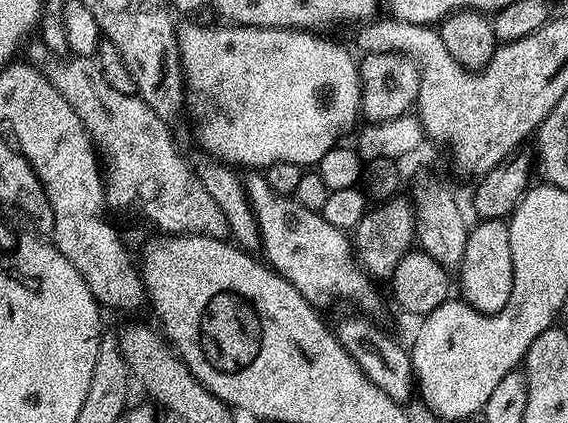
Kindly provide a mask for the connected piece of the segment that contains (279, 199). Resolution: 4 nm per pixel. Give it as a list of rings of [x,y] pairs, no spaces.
[[[248,171],[242,178],[260,224],[263,260],[281,273],[307,301],[349,301],[360,308],[357,310],[372,315],[380,305],[380,297],[372,286],[375,285],[373,278],[364,272],[354,252],[349,234],[326,223],[321,213],[302,207],[302,203],[292,197],[275,193],[263,172]]]

